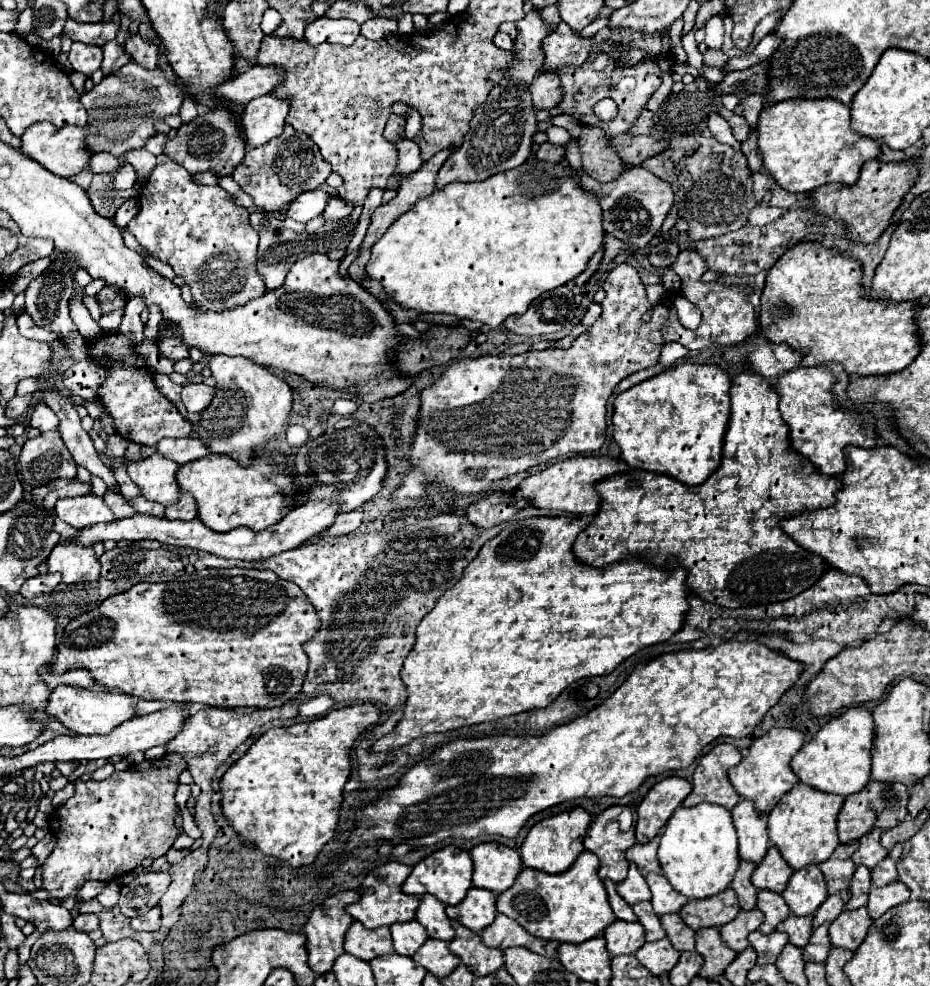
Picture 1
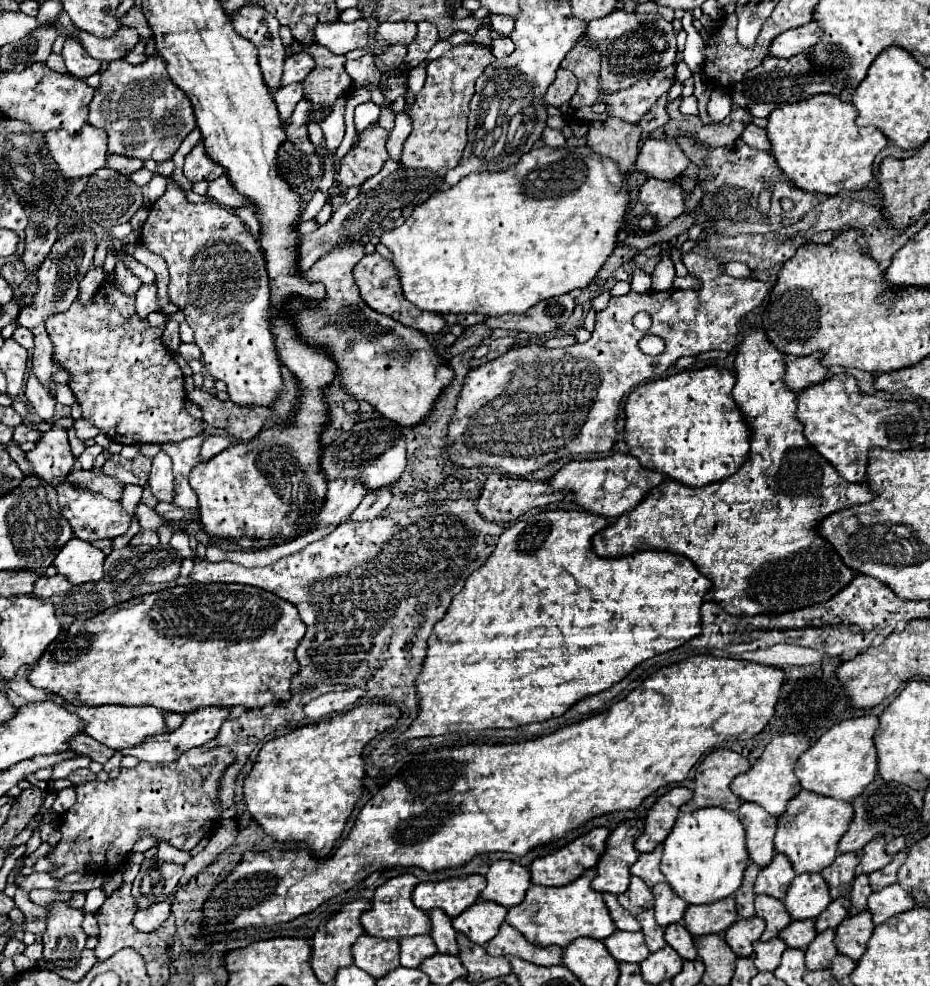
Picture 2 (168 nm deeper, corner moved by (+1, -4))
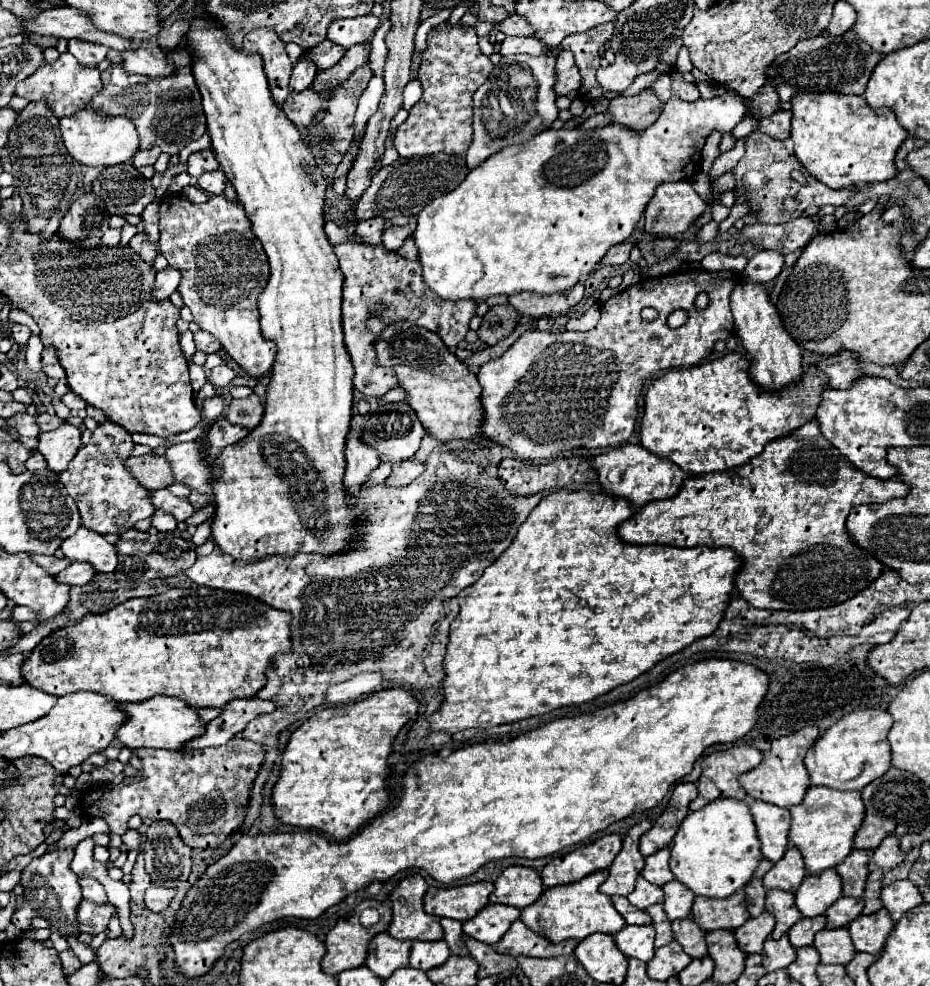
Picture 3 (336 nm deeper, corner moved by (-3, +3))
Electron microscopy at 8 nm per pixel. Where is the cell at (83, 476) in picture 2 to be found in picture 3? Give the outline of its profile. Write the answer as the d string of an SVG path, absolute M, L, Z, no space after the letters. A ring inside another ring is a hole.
M142 455L142 457L130 457L126 459L126 471L146 489L164 489L166 485L174 483L170 467L166 465L164 457L154 455Z

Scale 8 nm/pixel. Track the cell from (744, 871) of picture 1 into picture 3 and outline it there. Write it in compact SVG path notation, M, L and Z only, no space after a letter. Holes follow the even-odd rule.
M760 859L758 869L754 871L754 877L746 883L744 891L746 891L746 909L752 917L758 917L764 911L764 897L766 897L766 889L762 885L762 877L764 873L772 867L772 861L768 859Z

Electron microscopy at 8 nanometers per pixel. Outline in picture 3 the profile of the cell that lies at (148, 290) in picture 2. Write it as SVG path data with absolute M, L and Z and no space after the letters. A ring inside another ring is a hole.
M166 267L166 269L158 271L156 273L156 281L154 281L154 289L152 289L154 301L166 301L176 291L178 281L180 281L178 269Z

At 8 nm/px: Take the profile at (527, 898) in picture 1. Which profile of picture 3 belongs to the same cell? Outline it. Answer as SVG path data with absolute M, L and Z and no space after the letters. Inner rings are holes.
M600 869L592 875L586 875L578 883L546 889L542 893L542 897L538 901L534 901L534 905L528 905L526 909L522 909L522 915L520 915L522 923L552 943L560 943L566 939L580 941L596 931L608 933L608 935L618 933L626 925L626 921L620 913L616 913L612 899L598 891L602 881L606 881L606 873L608 873L608 869L604 869L604 871Z

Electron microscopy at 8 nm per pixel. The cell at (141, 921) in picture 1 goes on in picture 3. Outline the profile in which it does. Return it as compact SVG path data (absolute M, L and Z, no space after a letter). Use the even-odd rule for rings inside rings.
M150 887L144 893L144 905L154 913L164 913L170 905L170 899L174 897L174 889L162 889L162 887Z

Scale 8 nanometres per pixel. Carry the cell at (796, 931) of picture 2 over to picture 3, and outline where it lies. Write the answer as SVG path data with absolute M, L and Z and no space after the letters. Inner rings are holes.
M818 915L818 917L802 917L790 931L790 943L794 947L804 947L804 945L812 945L814 935L826 925L826 917Z

